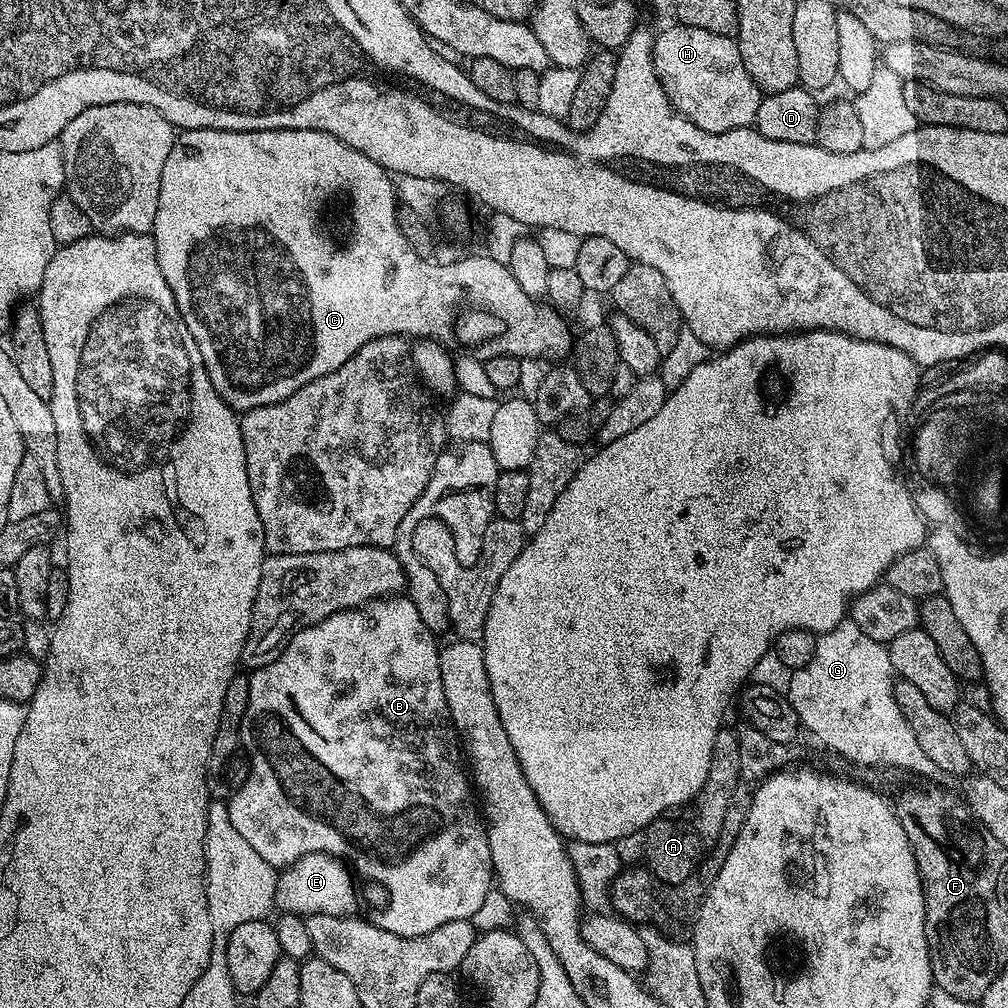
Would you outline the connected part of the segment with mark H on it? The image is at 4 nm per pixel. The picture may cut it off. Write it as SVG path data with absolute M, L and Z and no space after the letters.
M673 23L671 27L655 33L652 61L673 109L707 132L753 127L762 93L754 78L746 74L735 39L710 34L710 30L694 30L685 24Z

